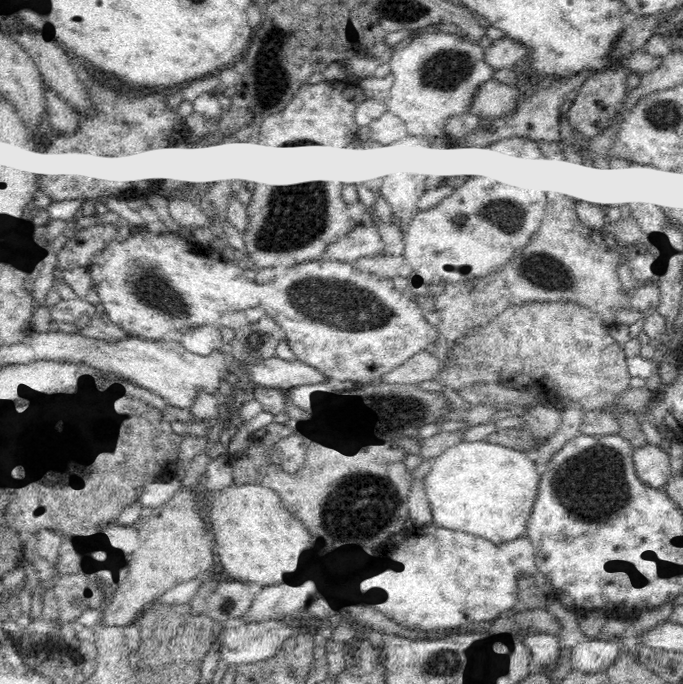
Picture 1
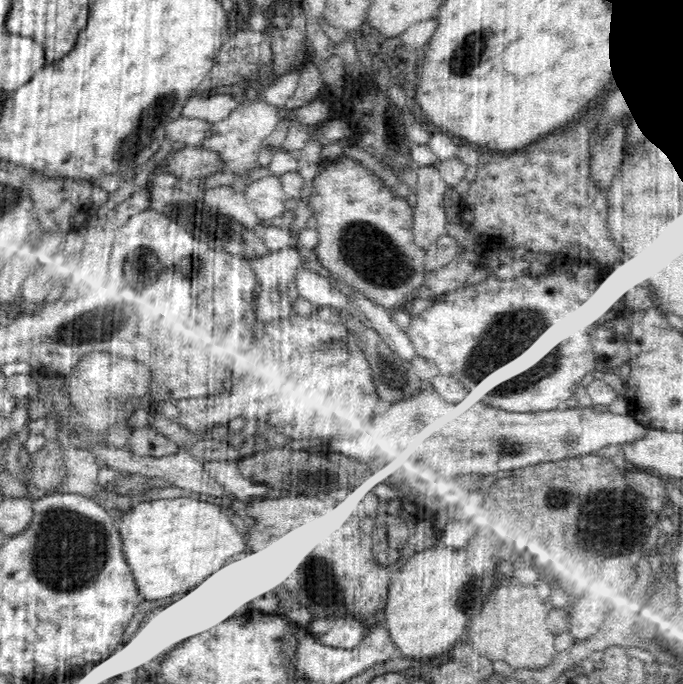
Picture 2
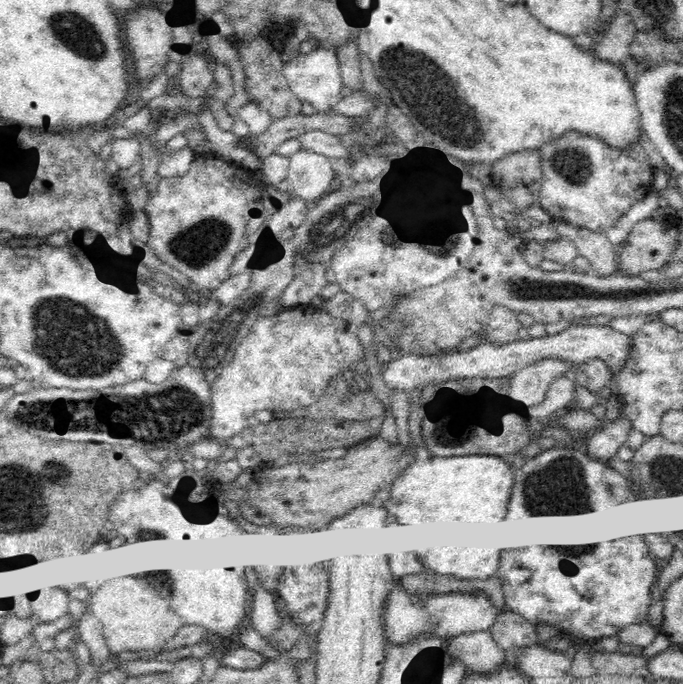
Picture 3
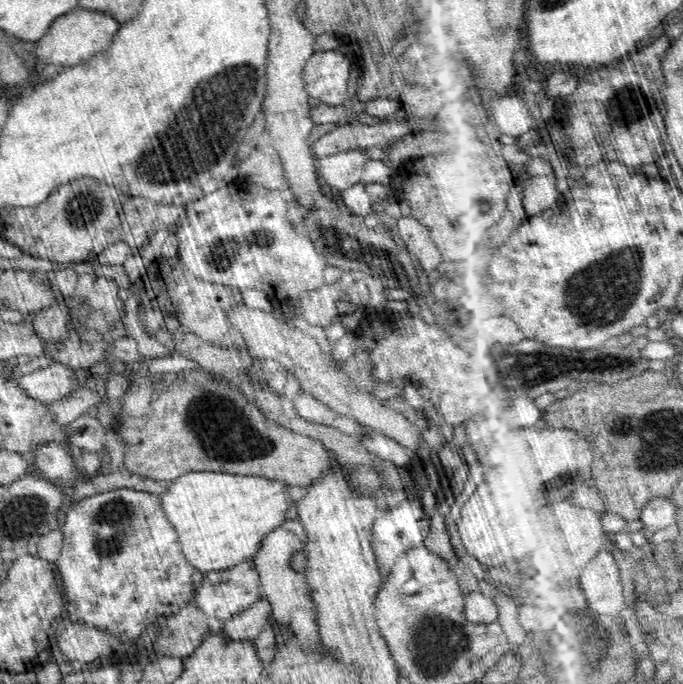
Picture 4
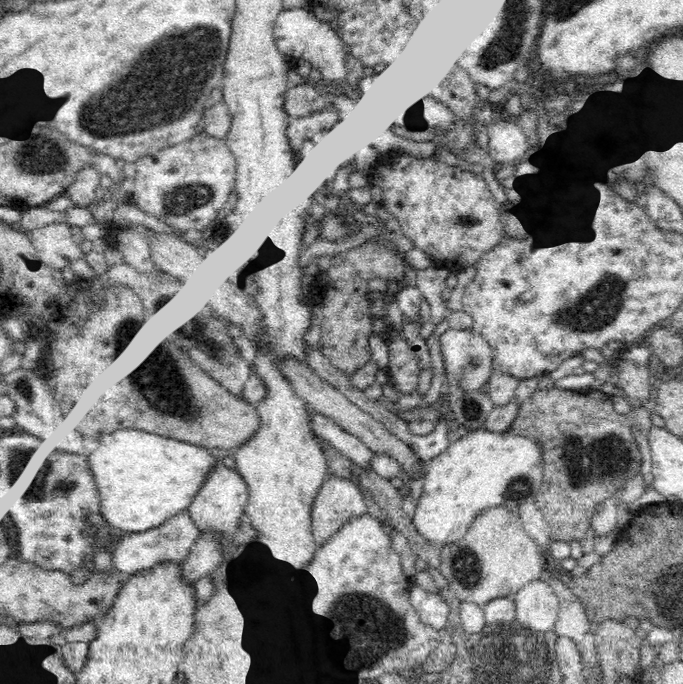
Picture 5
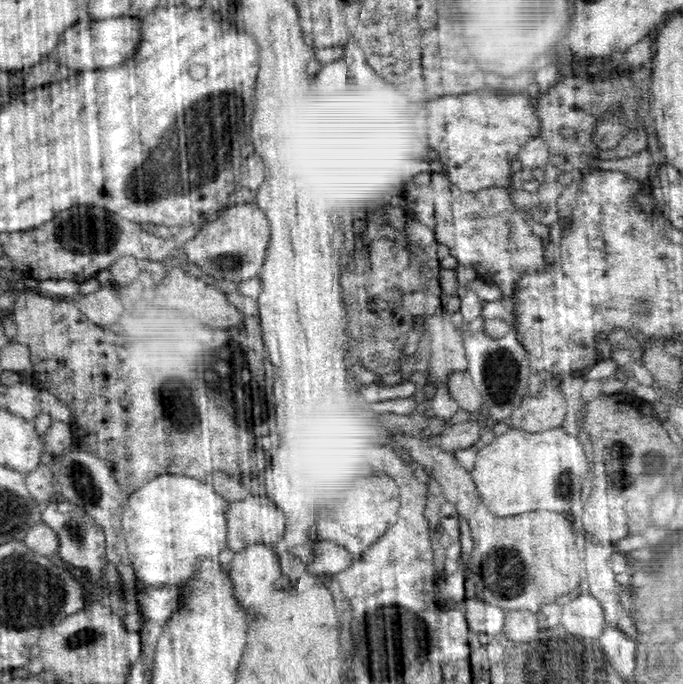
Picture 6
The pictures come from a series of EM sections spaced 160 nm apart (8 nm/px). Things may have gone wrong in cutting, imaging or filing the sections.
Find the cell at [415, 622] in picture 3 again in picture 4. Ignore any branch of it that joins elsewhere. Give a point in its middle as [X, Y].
[224, 595]

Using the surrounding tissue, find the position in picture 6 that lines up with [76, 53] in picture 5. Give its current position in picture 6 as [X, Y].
[111, 123]

